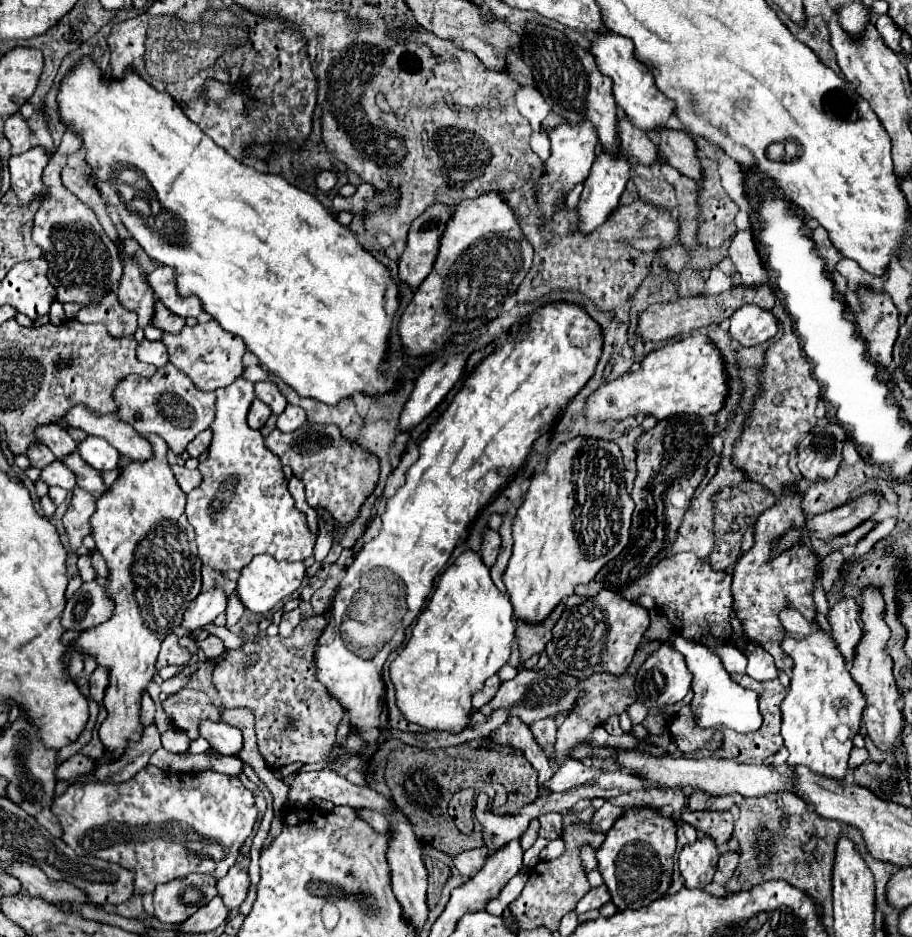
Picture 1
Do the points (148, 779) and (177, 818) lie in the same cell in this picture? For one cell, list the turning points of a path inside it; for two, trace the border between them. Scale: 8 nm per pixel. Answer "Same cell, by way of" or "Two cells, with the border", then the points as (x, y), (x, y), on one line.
Same cell, by way of (153, 800), (163, 817)

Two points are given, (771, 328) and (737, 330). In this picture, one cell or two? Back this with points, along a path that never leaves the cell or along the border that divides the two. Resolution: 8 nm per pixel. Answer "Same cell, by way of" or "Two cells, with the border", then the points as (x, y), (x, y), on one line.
Same cell, by way of (744, 319)

